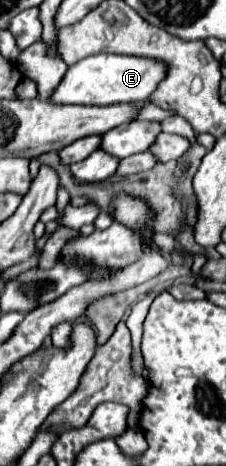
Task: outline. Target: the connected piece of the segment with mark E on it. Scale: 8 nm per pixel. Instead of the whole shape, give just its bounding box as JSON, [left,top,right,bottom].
[52,53,166,105]

